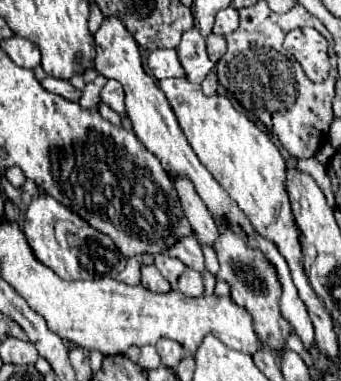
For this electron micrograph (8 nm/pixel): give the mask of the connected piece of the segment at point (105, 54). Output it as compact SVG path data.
M105 18L101 28L95 34L95 70L105 76L105 78L115 78L117 82L121 82L123 90L125 90L125 110L127 116L133 124L133 130L139 138L139 142L159 158L163 170L171 176L171 178L187 178L193 182L195 192L201 196L201 200L205 202L207 210L213 214L215 220L225 220L231 226L239 228L239 234L243 236L243 240L247 242L249 248L259 250L263 254L263 258L275 268L277 272L277 280L281 284L281 314L283 318L291 324L293 332L301 338L303 346L307 350L315 350L315 332L313 332L313 322L309 318L307 306L303 304L303 300L299 298L299 292L291 280L291 272L287 266L287 260L281 256L281 252L277 250L277 246L263 238L261 234L255 232L255 228L251 226L249 218L241 212L241 208L237 206L237 202L233 202L229 198L229 194L223 190L223 186L207 172L207 168L199 162L197 154L193 152L193 148L189 146L183 130L179 128L179 122L173 114L173 108L169 106L165 94L155 86L155 80L145 74L143 64L141 64L141 54L139 54L139 46L133 40L133 36L127 32L127 28L123 26L123 22L119 18Z

